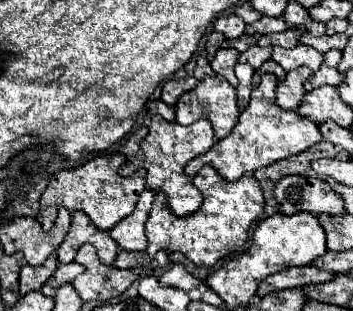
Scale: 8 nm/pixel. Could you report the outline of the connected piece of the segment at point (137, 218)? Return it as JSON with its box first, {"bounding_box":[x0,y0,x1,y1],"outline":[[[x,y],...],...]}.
{"bounding_box":[108,188,154,252],"outline":[[[146,188],[146,190],[140,194],[140,200],[138,200],[134,212],[130,214],[130,218],[126,216],[124,220],[120,220],[120,222],[108,232],[122,250],[134,252],[134,250],[144,250],[144,248],[146,248],[144,224],[146,224],[148,214],[150,214],[152,200],[154,200],[154,190]]]}

